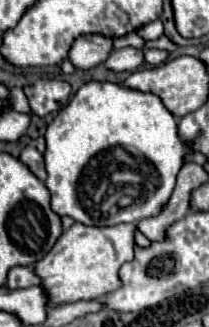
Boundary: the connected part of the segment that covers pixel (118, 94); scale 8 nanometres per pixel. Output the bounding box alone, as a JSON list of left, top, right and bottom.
[45,82,193,226]

